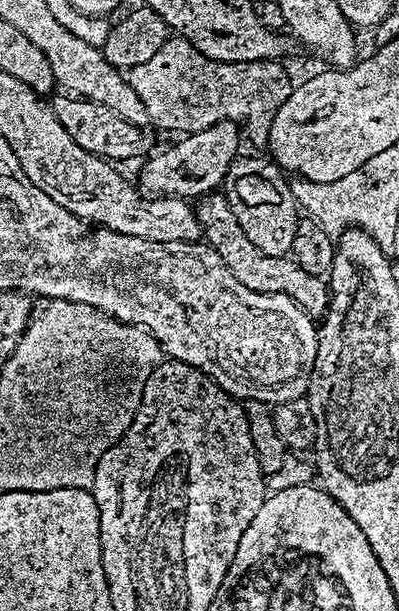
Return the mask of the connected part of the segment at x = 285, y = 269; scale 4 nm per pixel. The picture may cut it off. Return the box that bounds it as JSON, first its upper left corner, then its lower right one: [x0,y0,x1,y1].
[196,192,330,316]

